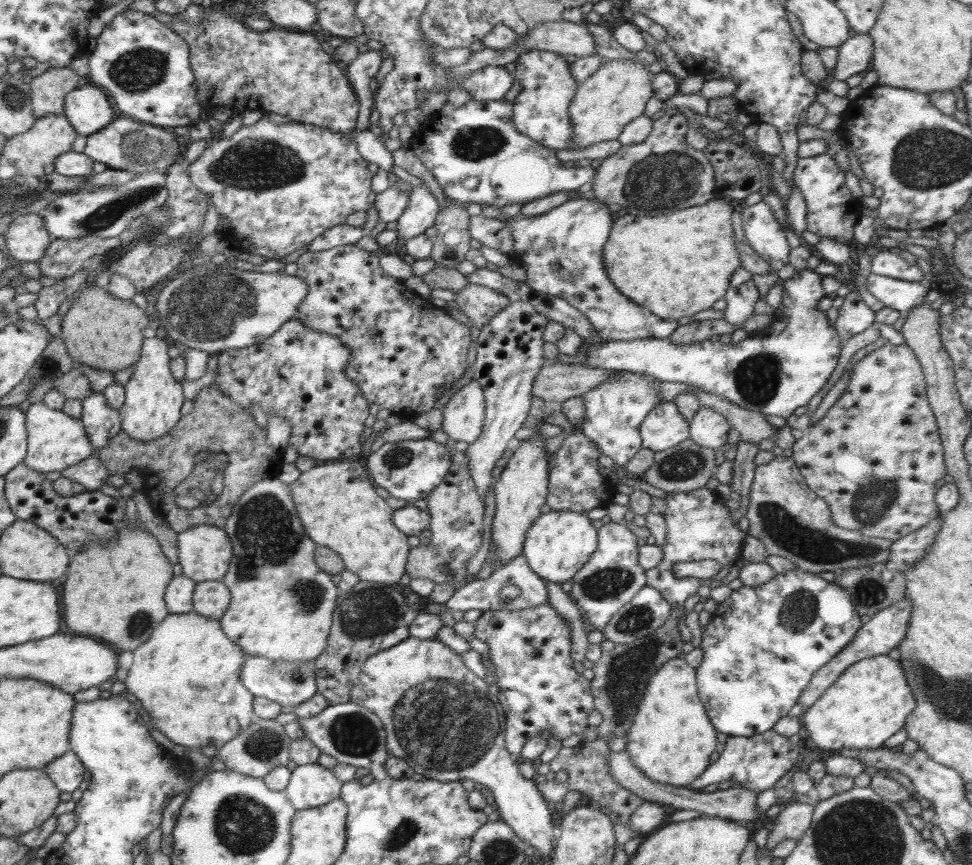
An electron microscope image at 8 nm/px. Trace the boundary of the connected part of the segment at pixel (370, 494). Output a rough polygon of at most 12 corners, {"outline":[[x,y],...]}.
{"outline":[[362,458],[289,484],[310,540],[393,585],[411,548]]}

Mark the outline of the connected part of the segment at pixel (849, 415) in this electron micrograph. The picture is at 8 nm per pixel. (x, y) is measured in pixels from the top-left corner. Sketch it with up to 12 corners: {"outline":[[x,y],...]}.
{"outline":[[866,354],[791,458],[849,531],[940,514],[920,361]]}

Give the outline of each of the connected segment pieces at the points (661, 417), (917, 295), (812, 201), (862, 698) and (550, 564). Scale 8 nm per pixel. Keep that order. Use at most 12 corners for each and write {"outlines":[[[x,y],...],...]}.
{"outlines":[[[660,402],[640,425],[654,452],[689,438],[689,423],[673,402]],[[875,273],[869,288],[884,306],[910,312],[929,291],[910,282]],[[827,153],[799,158],[807,230],[854,244],[864,208]],[[888,655],[851,664],[800,718],[826,751],[881,749],[917,702]],[[542,513],[522,545],[545,581],[570,581],[596,550],[586,514]]]}

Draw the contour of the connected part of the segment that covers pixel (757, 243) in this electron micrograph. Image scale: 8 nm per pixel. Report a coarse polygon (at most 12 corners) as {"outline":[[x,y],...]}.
{"outline":[[763,201],[742,205],[746,241],[770,269],[789,264],[783,224]]}

